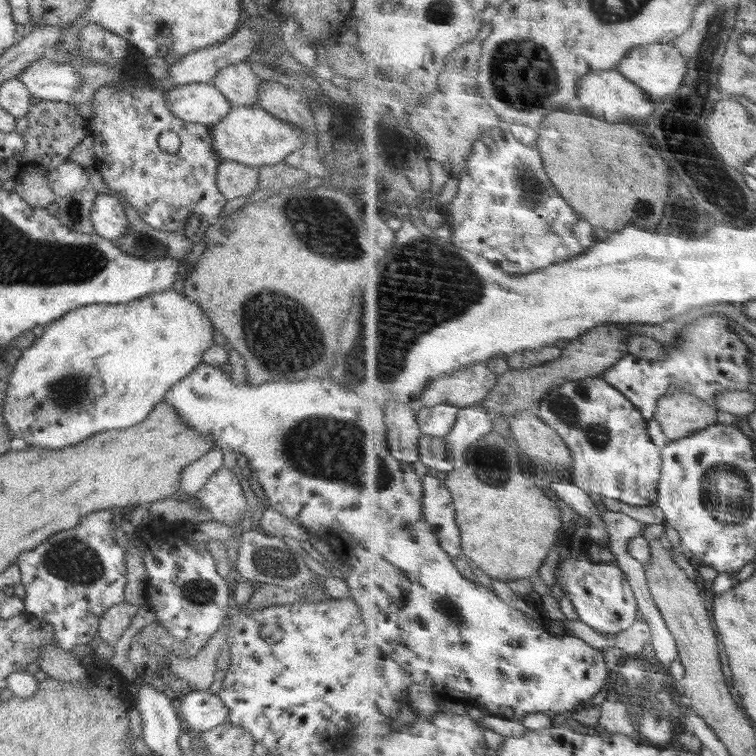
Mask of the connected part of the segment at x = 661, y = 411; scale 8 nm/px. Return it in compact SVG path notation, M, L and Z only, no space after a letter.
M676 391L660 400L654 418L665 436L676 441L718 424L718 410L718 407L694 394Z

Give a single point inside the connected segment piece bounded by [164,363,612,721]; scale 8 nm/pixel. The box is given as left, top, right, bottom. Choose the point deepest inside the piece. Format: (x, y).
(315, 447)

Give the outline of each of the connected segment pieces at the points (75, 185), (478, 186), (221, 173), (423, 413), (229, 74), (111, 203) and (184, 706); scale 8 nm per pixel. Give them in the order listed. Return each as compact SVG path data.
M69 160L52 169L47 176L47 181L59 198L88 188L90 174L86 167Z
M496 127L484 132L466 166L457 197L449 203L449 210L445 213L454 232L450 239L460 248L480 253L504 271L521 275L580 257L600 241L594 226L576 214L548 178L538 146L524 144L512 131Z
M220 161L216 175L219 191L228 201L250 196L258 187L259 170L238 162Z
M451 404L422 407L418 411L418 422L424 435L443 436L451 434L461 409Z
M249 62L220 68L212 84L231 104L257 106L261 80L252 71Z
M97 192L91 218L94 233L102 238L116 242L126 233L128 220L116 195Z
M193 690L176 705L188 729L193 733L218 729L227 721L228 709L217 694Z

